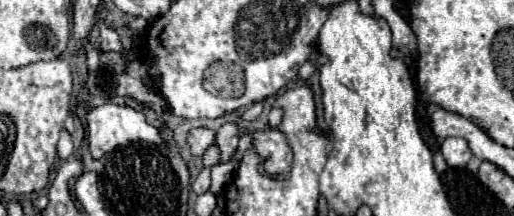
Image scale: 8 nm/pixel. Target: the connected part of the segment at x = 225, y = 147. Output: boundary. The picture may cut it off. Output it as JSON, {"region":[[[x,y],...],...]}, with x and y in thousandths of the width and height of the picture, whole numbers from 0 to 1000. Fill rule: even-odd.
{"region":[[[438,597],[422,616],[420,653],[430,704],[426,755],[444,745],[463,681],[463,648],[444,648],[440,616]]]}

